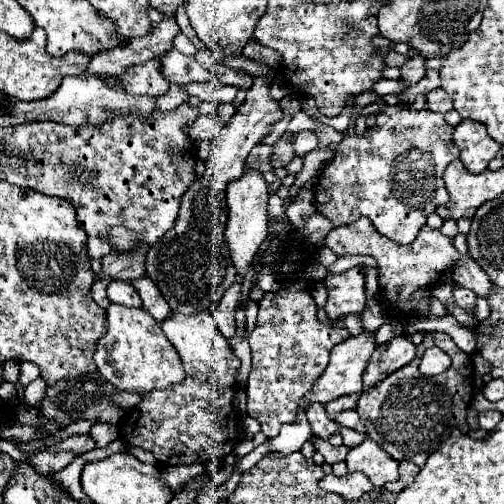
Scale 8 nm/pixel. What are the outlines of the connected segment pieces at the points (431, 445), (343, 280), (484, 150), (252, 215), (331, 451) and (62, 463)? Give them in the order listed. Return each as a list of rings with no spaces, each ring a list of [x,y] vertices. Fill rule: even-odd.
[[[435,332],[427,334],[425,340],[417,346],[417,358],[413,362],[399,368],[383,382],[379,382],[375,388],[361,394],[361,400],[357,404],[357,414],[361,416],[361,420],[367,422],[365,424],[367,438],[377,442],[393,460],[397,462],[409,460],[415,462],[417,466],[423,466],[429,454],[435,452],[447,440],[453,428],[461,430],[463,434],[469,432],[465,416],[473,396],[475,388],[473,388],[471,356],[459,350],[451,340],[451,336],[447,336],[445,332]],[[433,344],[443,352],[447,352],[453,364],[443,374],[429,378],[423,376],[417,366],[425,348]]]
[[[355,266],[343,274],[329,272],[323,280],[327,288],[325,312],[329,320],[337,320],[347,314],[361,314],[365,308],[365,272]]]
[[[463,120],[459,126],[455,126],[453,142],[461,150],[461,162],[469,172],[485,172],[487,164],[497,156],[499,144],[487,134],[483,124]]]
[[[245,170],[243,176],[229,184],[226,190],[226,206],[229,206],[229,220],[225,228],[225,242],[229,248],[229,254],[233,258],[233,264],[237,268],[237,276],[245,278],[249,272],[249,266],[253,264],[253,258],[261,246],[261,242],[267,236],[267,200],[269,200],[269,188],[257,170]]]
[[[313,438],[313,444],[315,444],[315,450],[325,456],[327,464],[335,464],[335,462],[345,460],[345,456],[349,452],[347,446],[333,446],[333,444],[329,444],[329,442],[321,440],[321,438]]]
[[[37,452],[31,462],[37,466],[37,472],[41,474],[51,474],[51,472],[59,472],[63,470],[77,454],[75,452]]]

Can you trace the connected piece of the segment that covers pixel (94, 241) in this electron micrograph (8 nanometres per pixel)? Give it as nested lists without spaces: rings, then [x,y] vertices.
[[[89,238],[87,252],[89,252],[91,260],[97,260],[97,258],[103,258],[103,256],[107,256],[111,252],[111,244],[101,240],[101,238]]]

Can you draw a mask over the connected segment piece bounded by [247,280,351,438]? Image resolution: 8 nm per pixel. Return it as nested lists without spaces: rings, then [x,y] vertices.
[[[291,280],[277,294],[265,294],[259,302],[255,330],[249,336],[253,362],[247,380],[247,414],[261,424],[267,438],[275,438],[283,424],[295,420],[297,404],[327,368],[331,348],[349,336],[345,328],[327,326],[317,320],[317,306],[309,294],[309,282]]]

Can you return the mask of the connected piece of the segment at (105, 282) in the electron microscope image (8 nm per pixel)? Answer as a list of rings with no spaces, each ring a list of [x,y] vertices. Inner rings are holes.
[[[103,278],[103,280],[97,280],[94,282],[90,289],[90,294],[96,304],[102,309],[106,310],[110,305],[109,299],[107,298],[106,289],[112,280]]]

